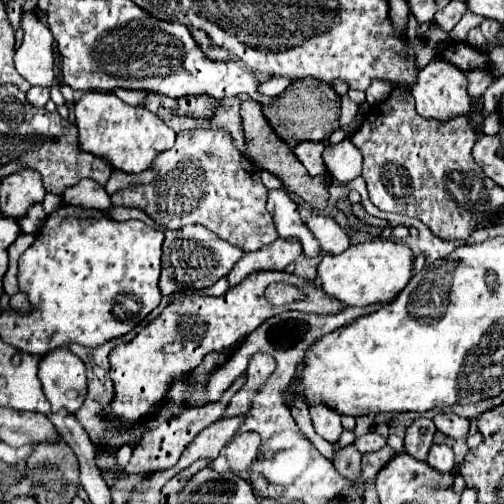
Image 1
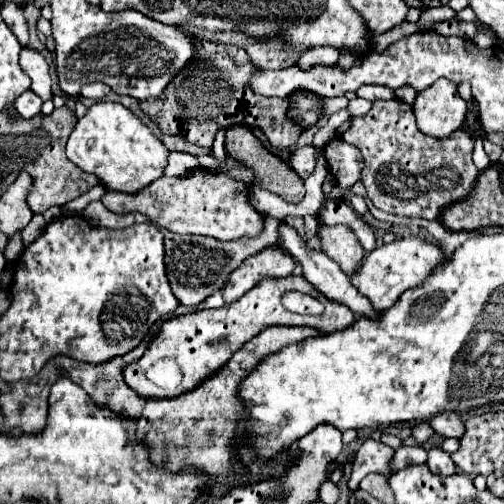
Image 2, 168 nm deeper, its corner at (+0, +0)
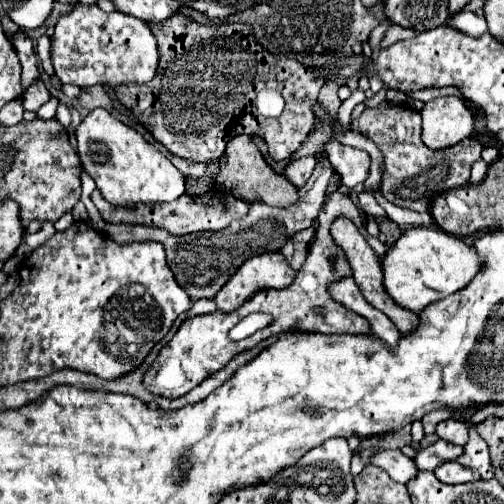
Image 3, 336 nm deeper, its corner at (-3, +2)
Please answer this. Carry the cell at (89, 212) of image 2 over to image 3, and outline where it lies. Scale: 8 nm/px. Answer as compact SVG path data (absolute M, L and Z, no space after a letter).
M328 159L318 161L310 181L304 187L300 187L300 199L296 201L296 205L290 205L284 209L260 209L260 205L250 205L252 211L248 213L248 219L234 221L224 231L204 231L204 233L190 233L190 235L176 237L168 233L166 229L156 229L152 225L108 225L106 223L106 235L116 243L132 243L140 239L160 241L168 253L166 261L178 285L188 293L188 297L192 301L204 299L204 297L212 299L246 259L254 255L270 253L270 251L280 251L294 233L314 225L314 221L318 219L320 207L324 203L326 185L332 171L334 169Z

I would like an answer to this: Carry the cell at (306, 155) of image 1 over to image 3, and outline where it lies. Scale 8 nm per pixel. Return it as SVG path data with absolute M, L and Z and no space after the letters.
M300 157L300 159L294 159L294 161L290 161L290 163L286 165L284 175L286 175L286 179L292 181L296 187L302 187L302 185L308 181L308 177L312 175L314 167L316 167L316 159L314 159L314 157Z

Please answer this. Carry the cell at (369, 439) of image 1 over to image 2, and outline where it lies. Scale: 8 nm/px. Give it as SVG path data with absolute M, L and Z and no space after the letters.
M367 439L361 449L357 451L355 463L353 463L353 471L349 477L349 489L357 491L357 483L369 475L369 473L379 473L383 477L391 477L393 475L393 449L383 445L381 441L375 439Z

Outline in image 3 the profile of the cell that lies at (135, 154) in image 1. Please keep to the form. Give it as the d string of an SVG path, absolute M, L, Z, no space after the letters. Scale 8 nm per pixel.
M104 107L90 111L76 127L76 147L84 171L96 181L104 199L112 205L130 207L138 203L162 203L174 201L184 193L186 179L172 161L150 145L136 129L112 117Z

